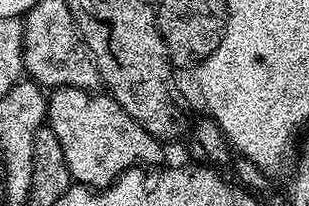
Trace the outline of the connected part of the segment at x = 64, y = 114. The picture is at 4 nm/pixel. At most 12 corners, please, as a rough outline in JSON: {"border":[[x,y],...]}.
{"border":[[57,87],[47,127],[70,178],[104,187],[162,142],[104,92]]}

